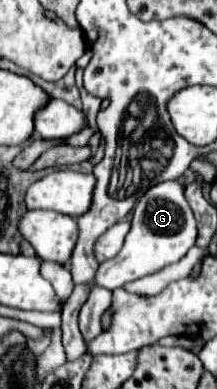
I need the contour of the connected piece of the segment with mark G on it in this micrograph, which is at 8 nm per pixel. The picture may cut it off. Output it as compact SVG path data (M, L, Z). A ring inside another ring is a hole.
M164 181L150 187L146 195L140 197L132 213L132 229L126 235L122 251L118 257L102 263L96 273L98 285L106 285L110 291L180 261L196 243L196 219L184 197L184 185L180 181Z

